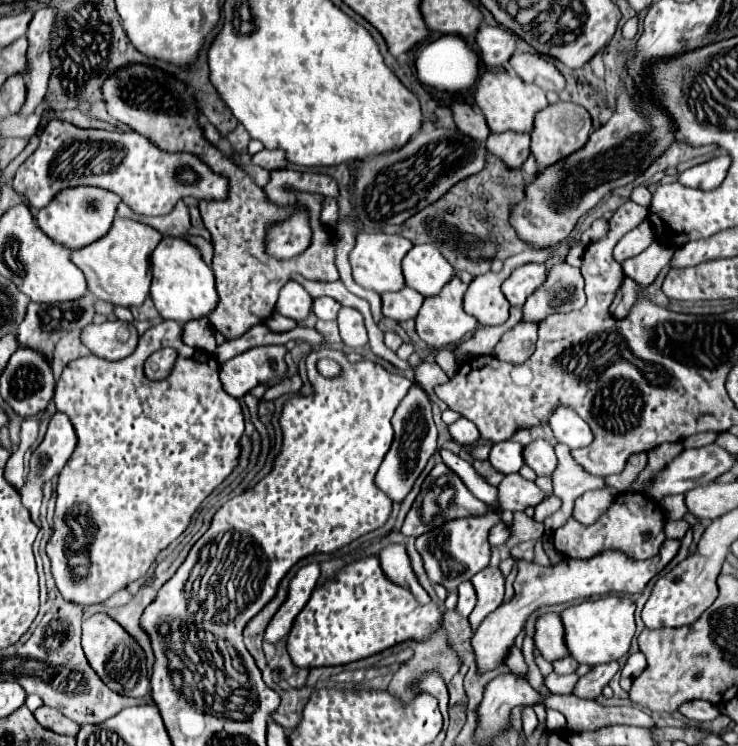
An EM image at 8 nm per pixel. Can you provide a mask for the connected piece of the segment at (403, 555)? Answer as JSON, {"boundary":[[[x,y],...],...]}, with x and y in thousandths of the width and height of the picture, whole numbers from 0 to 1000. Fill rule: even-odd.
{"boundary":[[[530,728],[530,731],[519,733],[516,741],[514,741],[514,752],[516,752],[516,760],[519,760],[522,771],[533,782],[538,782],[543,787],[551,787],[562,798],[562,803],[570,806],[570,808],[581,808],[584,806],[579,792],[565,779],[565,771],[562,771],[560,760],[557,760],[554,741],[551,741],[549,731]]]}

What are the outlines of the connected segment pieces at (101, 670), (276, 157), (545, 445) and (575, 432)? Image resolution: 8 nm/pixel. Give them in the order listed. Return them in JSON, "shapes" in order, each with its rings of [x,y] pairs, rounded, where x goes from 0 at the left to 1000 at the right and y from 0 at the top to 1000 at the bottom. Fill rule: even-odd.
{"shapes":[[[[131,822],[112,832],[112,875],[126,894],[126,899],[137,908],[137,913],[156,929],[169,934],[191,937],[202,929],[202,908],[196,891],[194,870],[169,849],[164,838],[159,838],[142,822]]],[[[356,200],[356,202],[351,202],[351,205],[346,205],[340,210],[340,218],[343,221],[351,221],[351,224],[356,224],[362,229],[373,229],[373,227],[381,227],[381,224],[389,221],[386,205],[381,200],[370,200],[370,202]]],[[[725,588],[722,594],[711,597],[711,623],[717,623],[730,639],[747,637],[755,623],[749,597],[738,588]]],[[[757,543],[744,559],[744,570],[749,575],[752,588],[757,594],[771,597],[774,602],[795,599],[804,591],[804,580],[798,570],[774,546]]]]}

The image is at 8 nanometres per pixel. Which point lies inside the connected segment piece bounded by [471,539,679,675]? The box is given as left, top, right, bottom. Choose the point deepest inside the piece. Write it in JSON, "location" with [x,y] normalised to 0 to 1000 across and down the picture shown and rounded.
{"location":[825,767]}

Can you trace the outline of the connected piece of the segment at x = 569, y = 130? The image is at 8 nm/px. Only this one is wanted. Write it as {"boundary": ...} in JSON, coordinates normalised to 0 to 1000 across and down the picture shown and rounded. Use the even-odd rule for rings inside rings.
{"boundary":[[[757,135],[757,138],[741,141],[725,157],[725,168],[720,176],[720,205],[725,208],[725,213],[733,224],[744,224],[752,216],[787,200],[798,186],[798,176],[801,176],[801,157],[787,141],[771,138],[771,135]]]}

